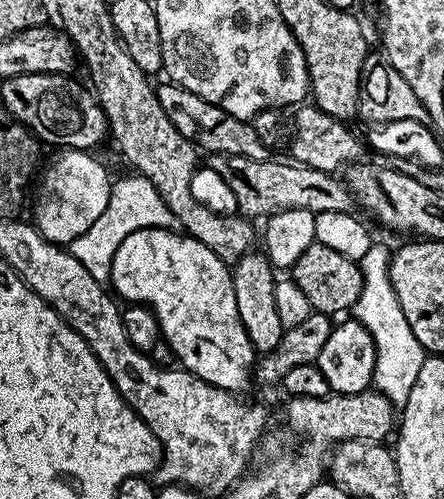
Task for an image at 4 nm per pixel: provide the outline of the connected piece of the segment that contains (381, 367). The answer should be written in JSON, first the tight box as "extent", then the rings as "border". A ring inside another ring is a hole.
{"extent":[354,243,426,407],"border":[[[373,243],[366,255],[359,259],[361,273],[364,276],[361,294],[354,306],[355,320],[370,331],[376,348],[376,362],[372,385],[375,392],[381,393],[394,407],[402,407],[406,399],[410,399],[410,390],[418,380],[418,371],[422,371],[422,363],[426,356],[424,348],[414,339],[414,331],[410,331],[410,323],[406,323],[406,315],[402,315],[402,307],[398,307],[398,299],[394,295],[394,287],[390,283],[388,262],[390,249],[380,243]]]}

